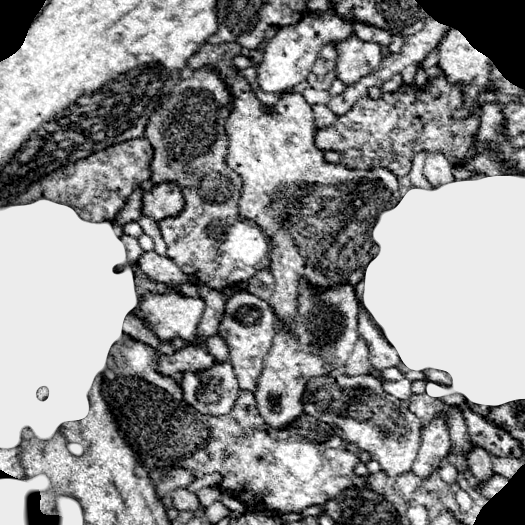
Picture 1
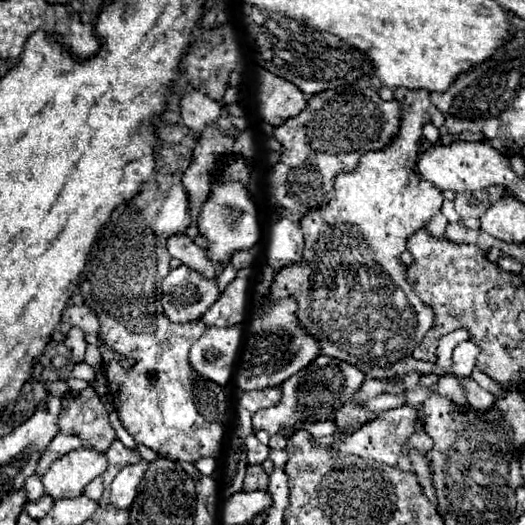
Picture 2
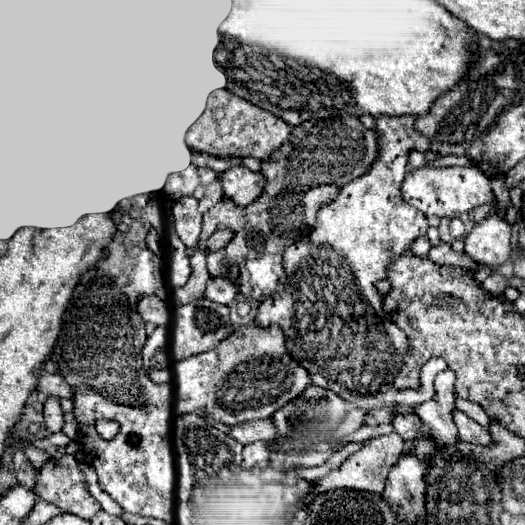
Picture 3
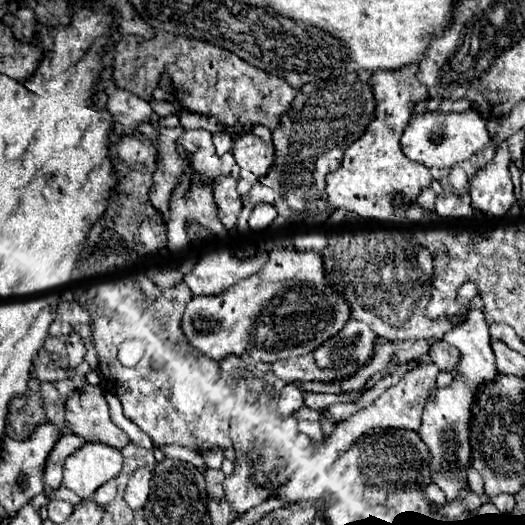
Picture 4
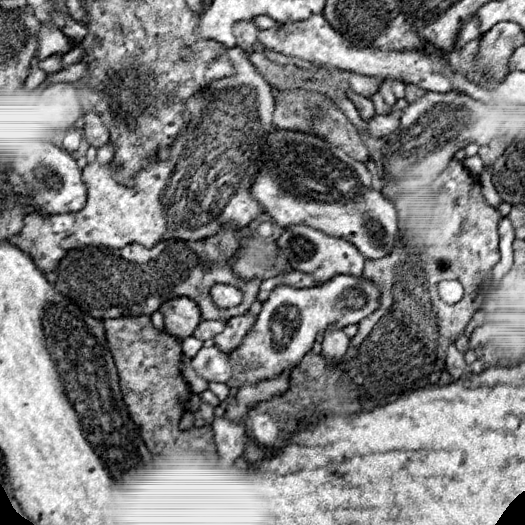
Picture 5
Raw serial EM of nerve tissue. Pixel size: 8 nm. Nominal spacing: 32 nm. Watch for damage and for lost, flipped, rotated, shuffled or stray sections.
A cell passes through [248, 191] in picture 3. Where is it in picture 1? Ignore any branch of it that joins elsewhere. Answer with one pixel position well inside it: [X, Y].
[167, 199]

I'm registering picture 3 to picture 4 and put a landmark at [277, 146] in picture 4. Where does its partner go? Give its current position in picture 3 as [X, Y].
[267, 178]

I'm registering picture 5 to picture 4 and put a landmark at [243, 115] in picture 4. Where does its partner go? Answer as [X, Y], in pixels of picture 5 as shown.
[158, 346]

